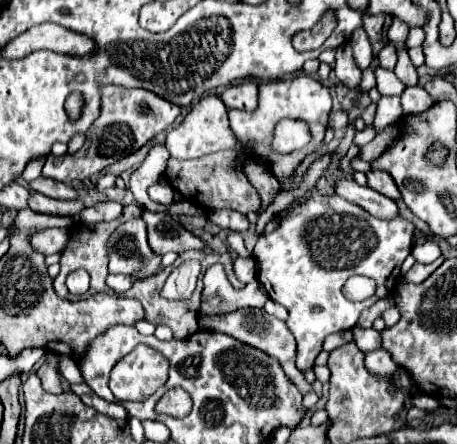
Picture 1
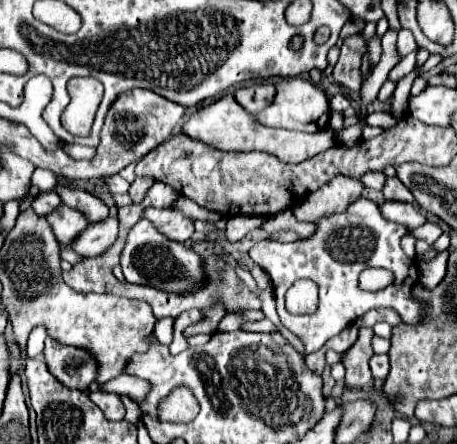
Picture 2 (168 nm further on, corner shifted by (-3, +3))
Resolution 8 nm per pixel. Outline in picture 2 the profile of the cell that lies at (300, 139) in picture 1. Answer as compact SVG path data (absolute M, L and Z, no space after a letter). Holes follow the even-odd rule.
M223 95L211 105L205 105L191 113L187 123L183 125L183 135L201 141L209 147L215 147L219 151L265 151L269 155L275 155L283 163L301 163L305 159L311 159L313 155L327 151L335 145L337 131L327 127L317 133L301 133L301 131L287 131L287 129L273 129L263 127L261 123L255 123L251 115L235 101L233 95Z

